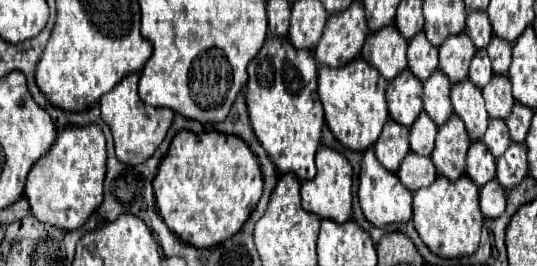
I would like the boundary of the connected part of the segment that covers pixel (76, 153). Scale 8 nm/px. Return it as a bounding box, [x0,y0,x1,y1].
[25,125,105,231]

